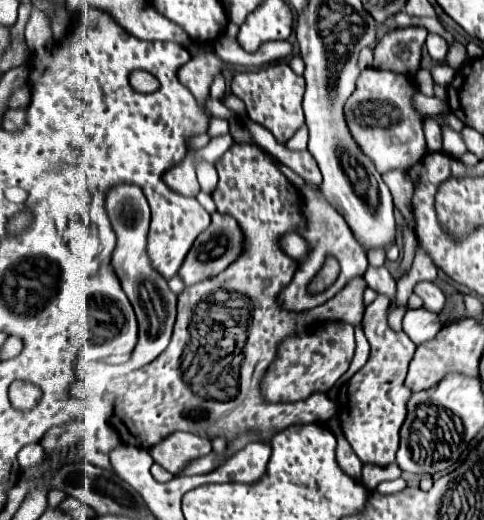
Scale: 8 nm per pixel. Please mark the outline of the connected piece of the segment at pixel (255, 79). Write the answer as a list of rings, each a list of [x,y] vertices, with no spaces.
[[[285,62],[269,66],[267,70],[259,72],[237,72],[231,82],[231,92],[245,102],[247,116],[253,122],[265,126],[277,138],[279,144],[285,144],[305,124],[301,108],[305,94],[305,80],[303,76],[297,76]]]

